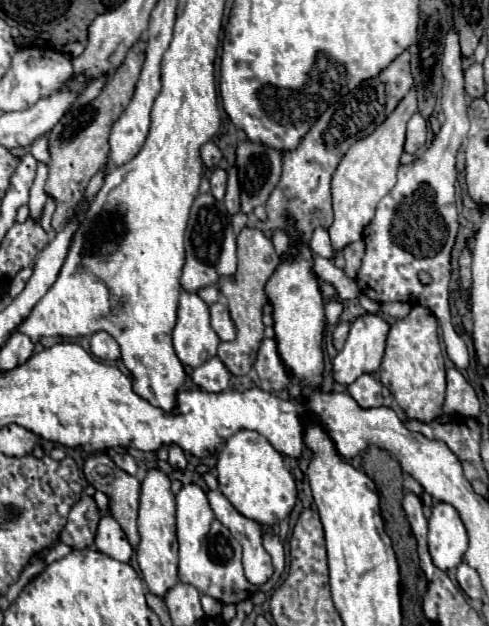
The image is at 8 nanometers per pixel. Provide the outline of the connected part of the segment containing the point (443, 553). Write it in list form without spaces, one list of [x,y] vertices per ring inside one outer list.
[[[438,503],[428,519],[428,547],[438,569],[448,571],[462,563],[468,549],[468,535],[458,511],[452,505]]]

